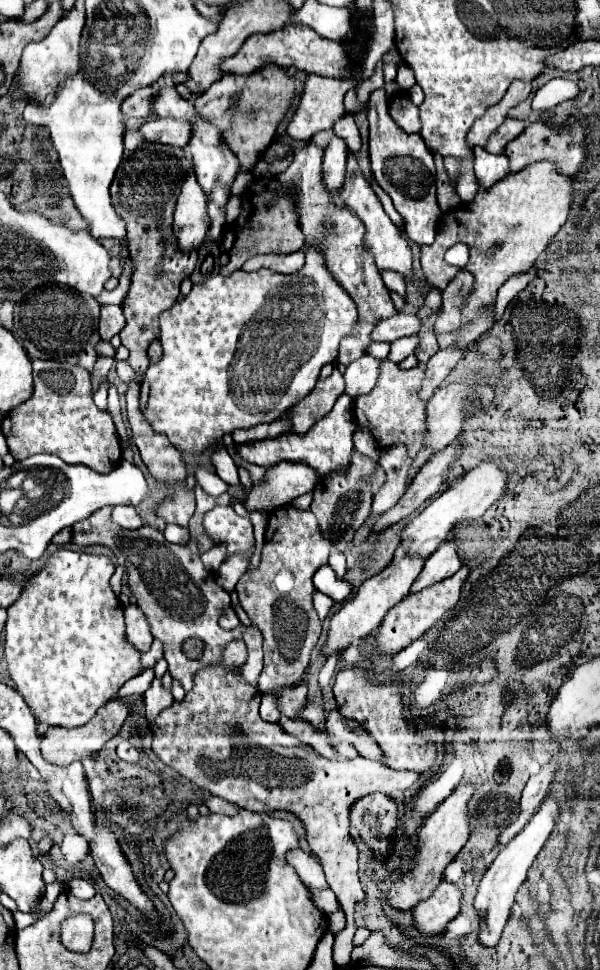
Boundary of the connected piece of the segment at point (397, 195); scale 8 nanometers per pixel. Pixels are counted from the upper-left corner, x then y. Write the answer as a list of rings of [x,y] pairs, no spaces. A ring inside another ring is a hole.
[[[380,88],[372,92],[368,102],[368,120],[370,120],[370,162],[374,180],[390,194],[396,210],[406,220],[404,232],[416,244],[432,244],[436,238],[436,226],[442,216],[442,210],[436,202],[436,168],[432,152],[426,148],[420,134],[406,134],[402,128],[396,128],[396,122],[388,116],[386,90]]]

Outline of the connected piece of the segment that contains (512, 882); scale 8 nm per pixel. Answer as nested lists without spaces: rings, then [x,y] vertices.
[[[548,796],[540,810],[534,814],[534,818],[526,824],[526,828],[514,836],[496,856],[496,860],[492,862],[492,866],[486,870],[486,874],[482,876],[480,880],[480,886],[478,886],[478,894],[474,898],[474,908],[480,916],[480,920],[484,920],[484,926],[480,928],[478,932],[478,942],[486,948],[492,948],[498,944],[500,940],[500,934],[508,922],[508,914],[510,914],[510,906],[514,904],[514,898],[516,898],[516,892],[520,888],[520,884],[526,880],[526,874],[528,874],[528,868],[532,866],[534,858],[538,856],[538,852],[542,850],[544,842],[548,840],[552,828],[554,828],[554,822],[556,822],[556,816],[558,816],[558,804],[552,796]]]

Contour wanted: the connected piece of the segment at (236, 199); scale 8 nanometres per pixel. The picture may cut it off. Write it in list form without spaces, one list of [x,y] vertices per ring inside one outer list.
[[[231,196],[226,206],[226,224],[233,224],[240,215],[241,198],[239,196]]]

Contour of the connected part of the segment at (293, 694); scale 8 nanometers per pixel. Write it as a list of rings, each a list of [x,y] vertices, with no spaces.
[[[300,684],[296,688],[280,688],[276,690],[276,704],[282,716],[298,716],[298,712],[306,706],[306,684]]]

